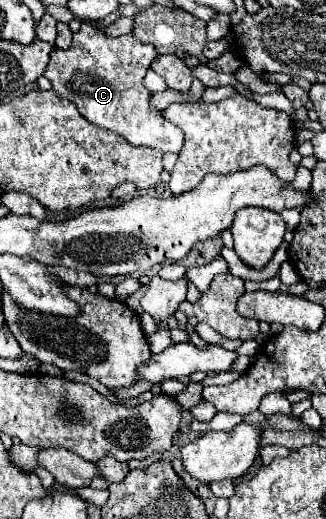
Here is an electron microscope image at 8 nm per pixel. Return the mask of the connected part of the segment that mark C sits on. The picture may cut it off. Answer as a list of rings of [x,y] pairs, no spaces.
[[[82,24],[82,28],[72,36],[70,48],[52,50],[46,78],[52,82],[56,94],[74,102],[78,112],[90,124],[112,130],[134,146],[178,152],[184,142],[184,132],[178,126],[172,126],[172,122],[168,122],[162,112],[150,104],[152,92],[142,84],[156,58],[158,50],[152,44],[140,42],[134,34],[114,38],[90,24]]]

